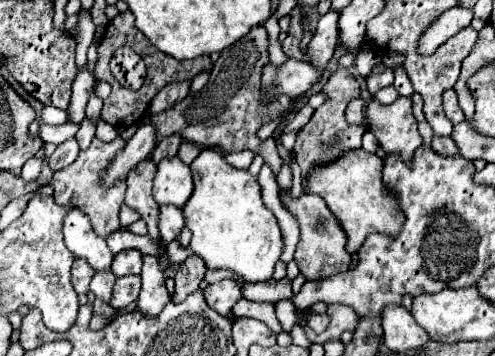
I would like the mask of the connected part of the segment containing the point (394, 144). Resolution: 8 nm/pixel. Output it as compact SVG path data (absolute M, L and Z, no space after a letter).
M399 96L393 104L381 104L373 100L367 108L369 132L379 140L385 152L399 152L405 162L413 158L413 152L421 146L421 134L411 110L411 100Z

